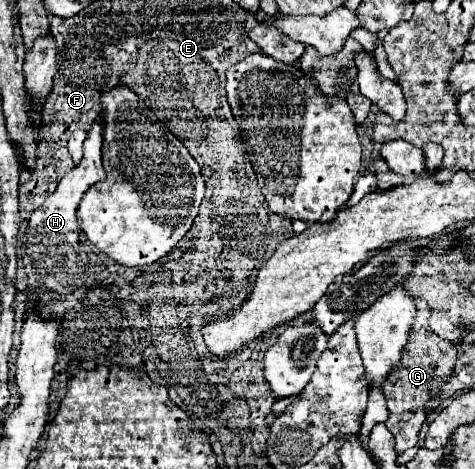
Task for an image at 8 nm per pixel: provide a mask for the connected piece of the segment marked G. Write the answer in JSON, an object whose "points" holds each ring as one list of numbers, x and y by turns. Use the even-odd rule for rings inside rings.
{"points":[[415,299,415,303,417,303,417,315,415,315,415,321,410,329,401,360,383,384,383,395,387,399,387,409,389,409,389,419,385,425,395,437,395,451,397,453,403,453,409,447,417,445,419,429,425,423,423,405,431,397,439,395,439,387,447,381,447,377,451,375,451,369,455,365,453,343,437,337,427,325,427,319,431,313,427,301]]}

